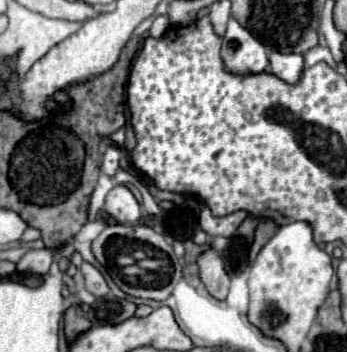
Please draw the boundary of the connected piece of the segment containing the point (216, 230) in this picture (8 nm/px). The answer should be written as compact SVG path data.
M202 208L200 212L200 228L210 234L210 236L224 236L224 238L230 238L236 228L244 222L244 218L248 216L248 212L234 212L234 214L228 214L228 216L222 216L222 218L216 218L212 216L210 208Z

